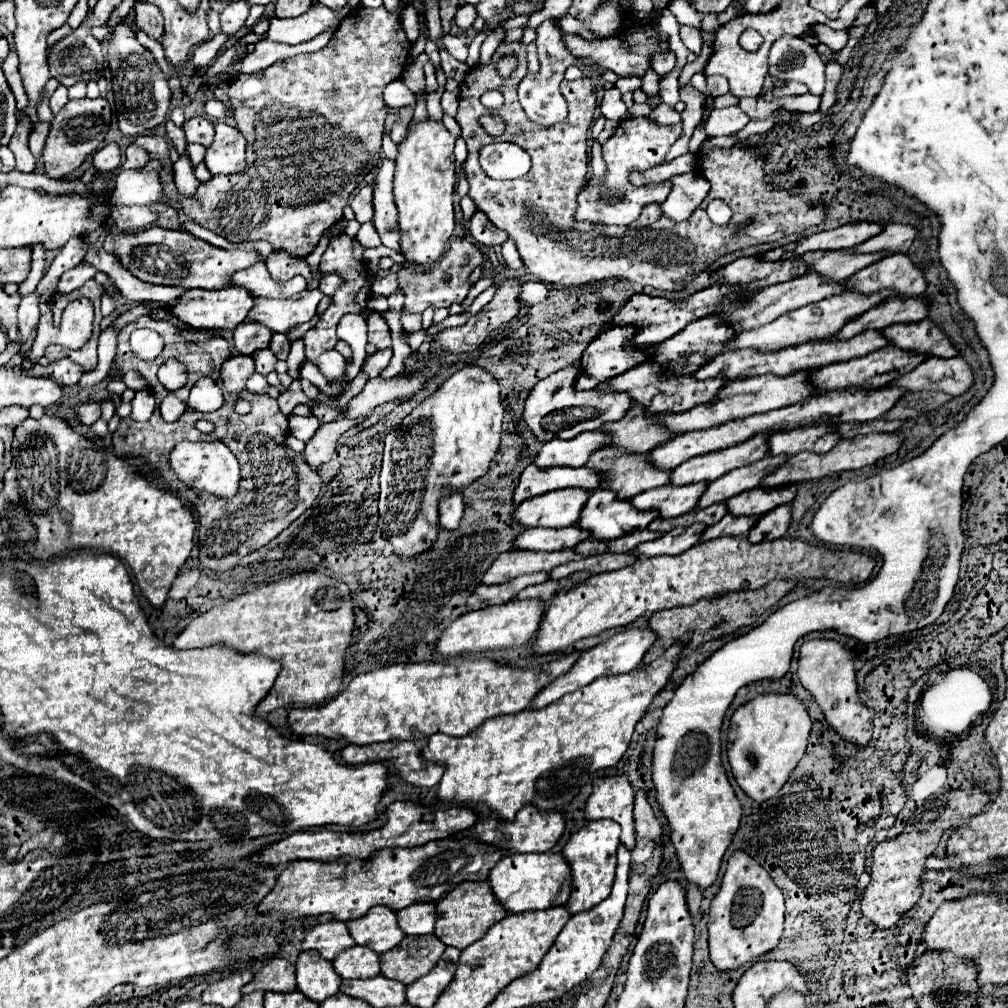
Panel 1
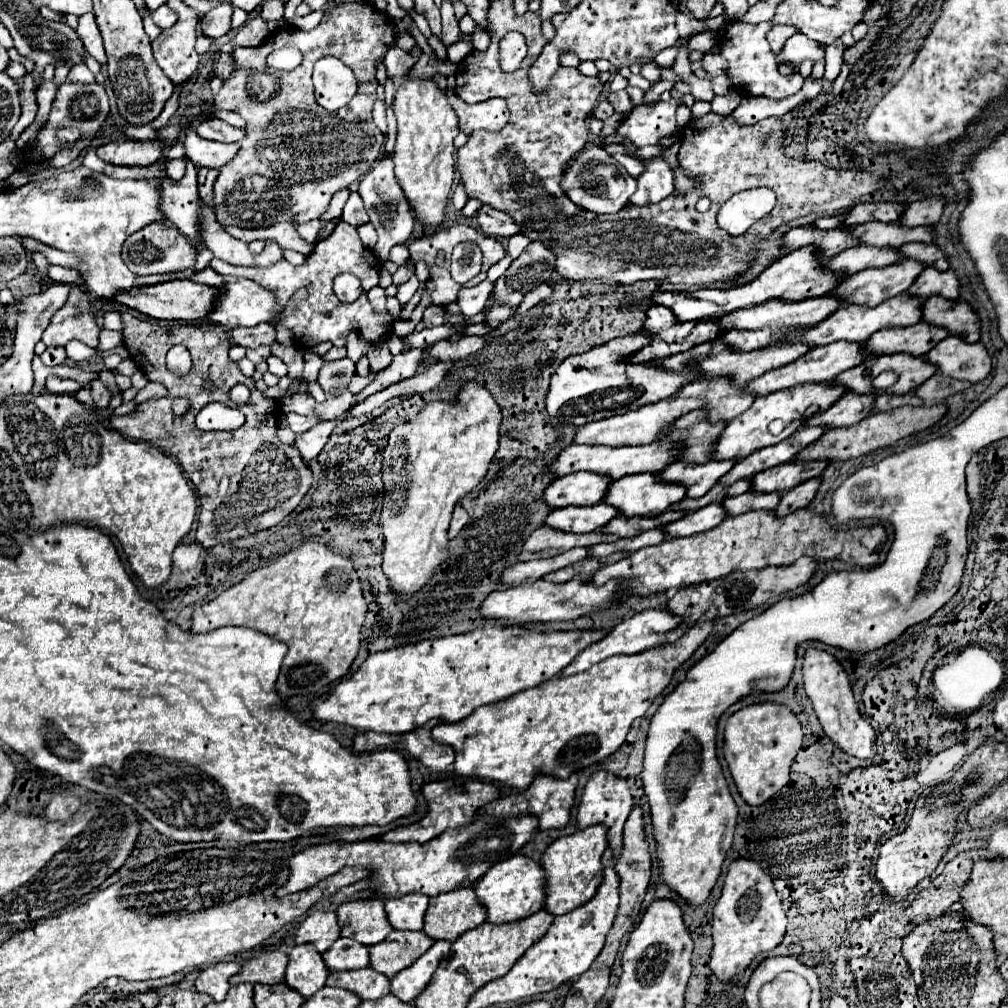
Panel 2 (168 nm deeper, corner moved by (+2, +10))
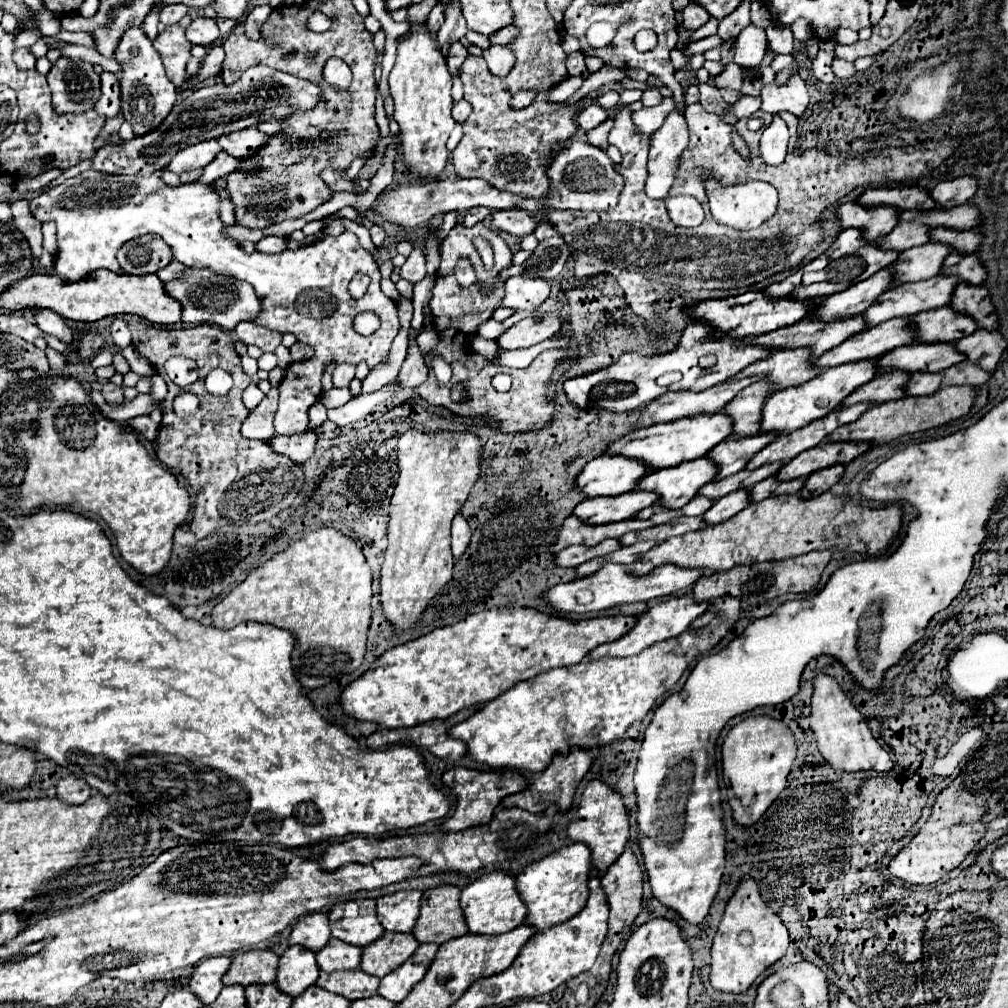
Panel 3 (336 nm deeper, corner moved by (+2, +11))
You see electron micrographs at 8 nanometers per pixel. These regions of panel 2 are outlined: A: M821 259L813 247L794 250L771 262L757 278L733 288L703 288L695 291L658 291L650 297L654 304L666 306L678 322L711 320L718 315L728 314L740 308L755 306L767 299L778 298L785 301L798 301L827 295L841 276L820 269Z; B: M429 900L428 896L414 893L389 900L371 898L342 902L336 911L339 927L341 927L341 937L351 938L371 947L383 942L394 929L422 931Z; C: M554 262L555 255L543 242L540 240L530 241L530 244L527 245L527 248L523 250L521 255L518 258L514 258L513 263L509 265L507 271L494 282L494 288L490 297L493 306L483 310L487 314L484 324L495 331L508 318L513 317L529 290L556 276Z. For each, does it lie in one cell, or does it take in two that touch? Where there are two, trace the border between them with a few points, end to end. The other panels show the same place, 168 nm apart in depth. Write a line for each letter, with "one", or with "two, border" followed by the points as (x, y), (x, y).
A: one
B: two, border (384, 900), (386, 918), (394, 928)
C: one

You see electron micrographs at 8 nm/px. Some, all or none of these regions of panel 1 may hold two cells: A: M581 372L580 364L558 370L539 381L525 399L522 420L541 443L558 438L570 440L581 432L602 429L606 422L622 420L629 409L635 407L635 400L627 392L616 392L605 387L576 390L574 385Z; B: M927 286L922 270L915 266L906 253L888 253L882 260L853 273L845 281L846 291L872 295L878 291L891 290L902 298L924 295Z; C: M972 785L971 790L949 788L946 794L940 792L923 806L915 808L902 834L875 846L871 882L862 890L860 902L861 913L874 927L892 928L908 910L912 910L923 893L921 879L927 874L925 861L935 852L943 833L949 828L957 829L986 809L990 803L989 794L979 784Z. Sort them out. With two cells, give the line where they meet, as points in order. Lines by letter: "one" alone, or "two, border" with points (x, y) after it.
A: one
B: one
C: one

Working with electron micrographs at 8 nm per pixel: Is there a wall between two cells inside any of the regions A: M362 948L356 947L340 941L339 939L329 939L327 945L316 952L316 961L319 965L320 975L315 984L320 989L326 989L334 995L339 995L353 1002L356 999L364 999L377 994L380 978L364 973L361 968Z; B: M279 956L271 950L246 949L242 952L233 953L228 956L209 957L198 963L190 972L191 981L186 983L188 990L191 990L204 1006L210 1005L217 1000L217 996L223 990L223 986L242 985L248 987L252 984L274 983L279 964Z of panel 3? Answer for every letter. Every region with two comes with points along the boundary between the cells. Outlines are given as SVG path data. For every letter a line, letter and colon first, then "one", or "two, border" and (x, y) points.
A: two, border (359, 968), (339, 970), (320, 972)
B: two, border (231, 955), (230, 963), (221, 977), (221, 982), (224, 985)

